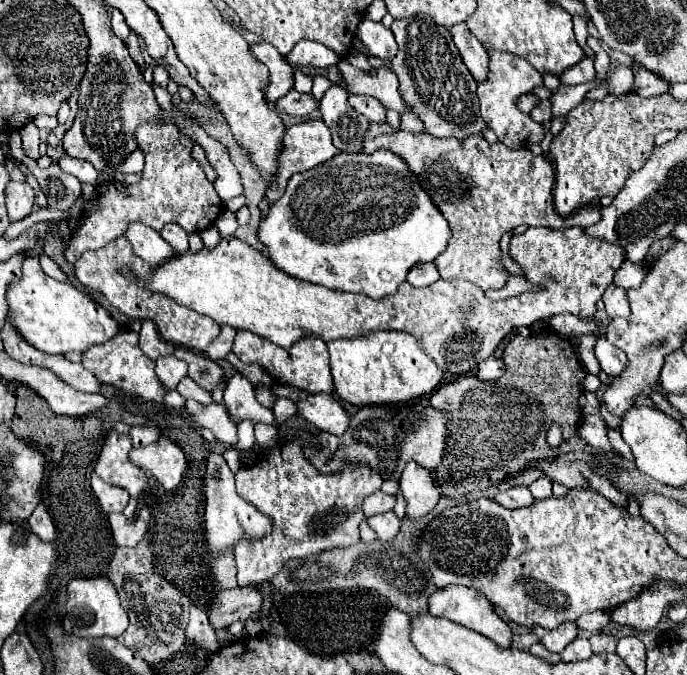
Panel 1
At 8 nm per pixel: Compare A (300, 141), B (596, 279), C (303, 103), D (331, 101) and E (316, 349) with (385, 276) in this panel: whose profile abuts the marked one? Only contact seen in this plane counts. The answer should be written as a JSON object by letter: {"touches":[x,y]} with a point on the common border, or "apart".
{"A":{"touches":[308,170]},"B":{"touches":[327,287]},"C":"apart","D":{"touches":[350,152]},"E":"apart"}

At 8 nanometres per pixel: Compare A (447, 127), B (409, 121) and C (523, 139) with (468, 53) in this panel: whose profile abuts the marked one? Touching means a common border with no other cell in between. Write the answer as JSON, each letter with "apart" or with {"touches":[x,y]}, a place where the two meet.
{"A":{"touches":[461,56]},"B":"apart","C":{"touches":[488,67]}}

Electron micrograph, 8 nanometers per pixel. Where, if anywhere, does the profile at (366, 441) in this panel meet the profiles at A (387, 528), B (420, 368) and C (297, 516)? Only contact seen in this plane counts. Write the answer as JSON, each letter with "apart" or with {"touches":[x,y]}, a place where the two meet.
{"A":"apart","B":{"touches":[394,403]},"C":{"touches":[341,467]}}

